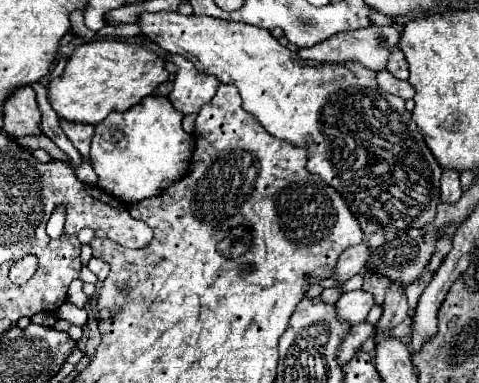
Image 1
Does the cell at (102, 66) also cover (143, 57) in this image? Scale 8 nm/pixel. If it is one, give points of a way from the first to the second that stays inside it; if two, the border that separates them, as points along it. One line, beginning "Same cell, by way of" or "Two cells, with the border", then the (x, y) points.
Same cell, by way of (121, 66)

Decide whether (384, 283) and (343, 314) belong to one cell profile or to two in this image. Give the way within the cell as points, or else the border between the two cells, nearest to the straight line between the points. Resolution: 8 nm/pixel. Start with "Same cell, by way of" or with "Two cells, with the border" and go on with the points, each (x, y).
Two cells, with the border (362, 289), (365, 290), (367, 293), (370, 293), (374, 297), (375, 304)

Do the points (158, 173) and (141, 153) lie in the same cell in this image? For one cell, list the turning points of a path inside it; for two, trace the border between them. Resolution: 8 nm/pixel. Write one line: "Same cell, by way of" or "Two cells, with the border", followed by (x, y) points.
Same cell, by way of (148, 162)

